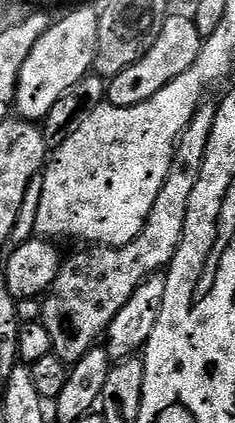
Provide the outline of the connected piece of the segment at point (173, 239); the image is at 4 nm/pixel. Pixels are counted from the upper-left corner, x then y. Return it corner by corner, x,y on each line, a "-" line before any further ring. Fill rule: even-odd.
204,103
199,106
195,118
189,123
189,127
179,137
179,143
175,151
175,161
171,165
169,175
165,179
165,187
161,187
161,195
157,195
157,203
153,203
153,211
145,223
143,230
136,235
127,245
118,247
83,247
80,253
75,253
71,258
64,260
59,267
59,274
55,276
49,292
42,298
42,323
45,331
49,331
49,337
53,339
53,351
63,361
74,363
80,361
83,356
96,348
95,341
104,336
111,320
129,303
133,291
149,275
158,274
170,266
175,252
179,250
179,244
183,241
185,231
185,219
189,211
189,195
193,195
193,187
197,187
197,179
201,175
201,167
205,163
205,151
209,143
209,135
213,127
216,106

